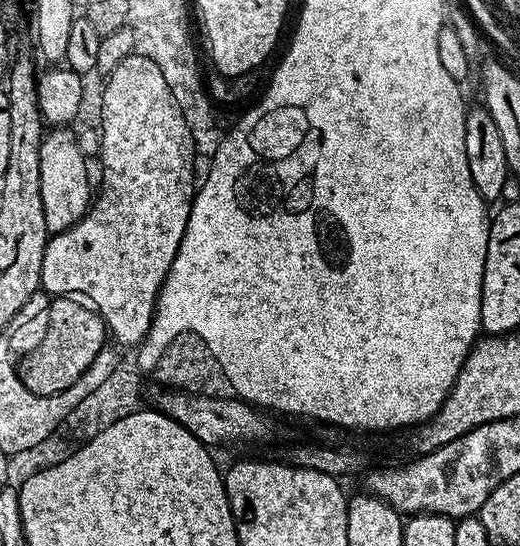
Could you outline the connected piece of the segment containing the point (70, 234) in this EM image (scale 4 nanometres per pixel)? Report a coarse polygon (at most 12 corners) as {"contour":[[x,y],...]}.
{"contour":[[160,72],[105,75],[103,183],[49,235],[41,289],[146,339],[194,203]]}

